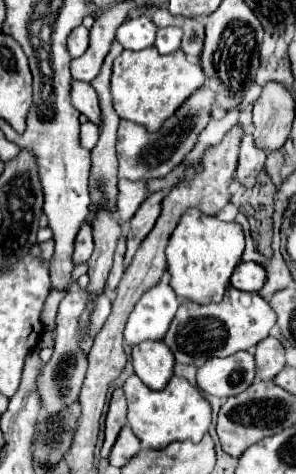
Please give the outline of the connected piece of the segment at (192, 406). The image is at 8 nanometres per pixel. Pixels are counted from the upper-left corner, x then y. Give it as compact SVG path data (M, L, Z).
M133 374L123 390L129 402L129 426L141 440L143 450L161 450L173 440L193 440L197 444L211 426L211 404L185 378L173 376L165 390L153 392Z

